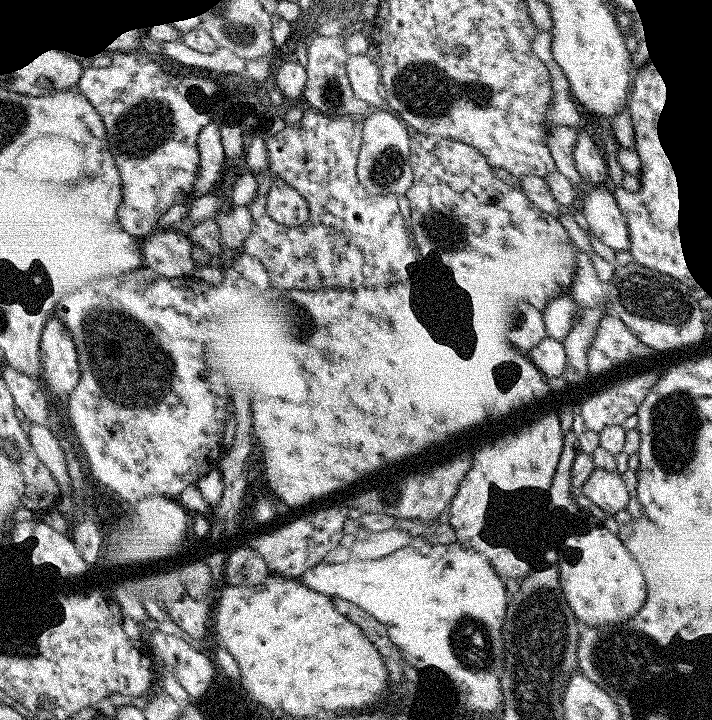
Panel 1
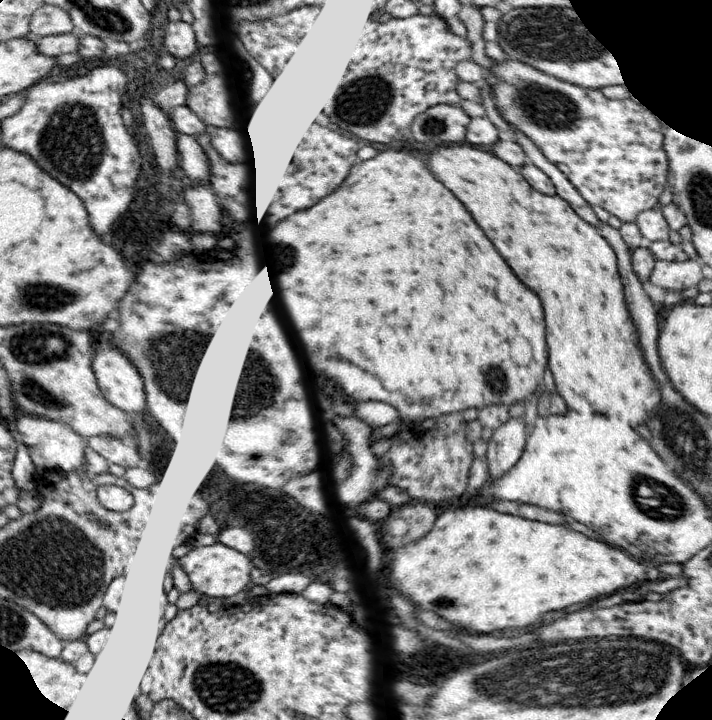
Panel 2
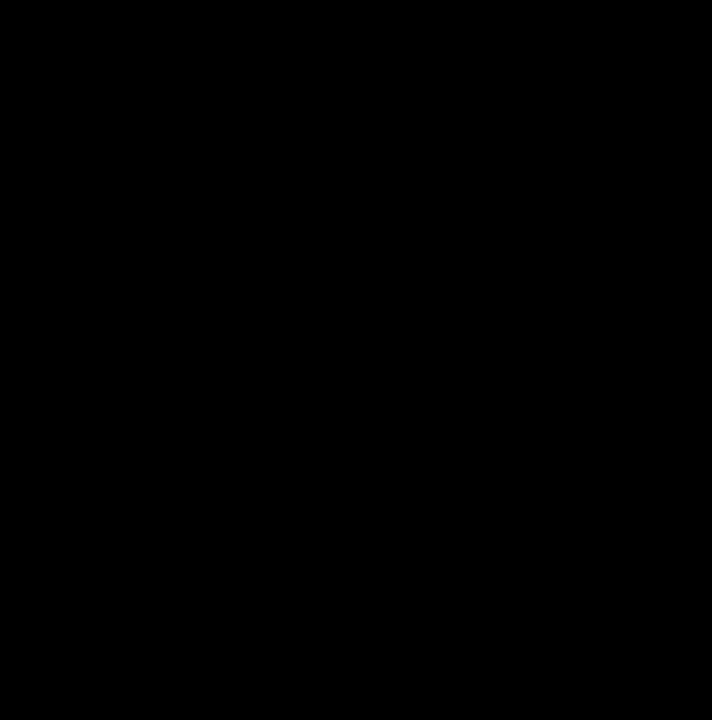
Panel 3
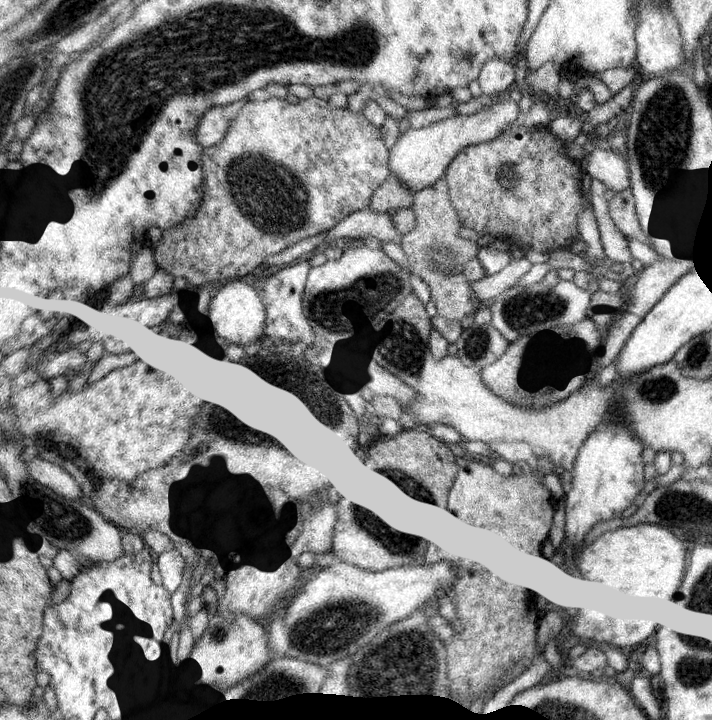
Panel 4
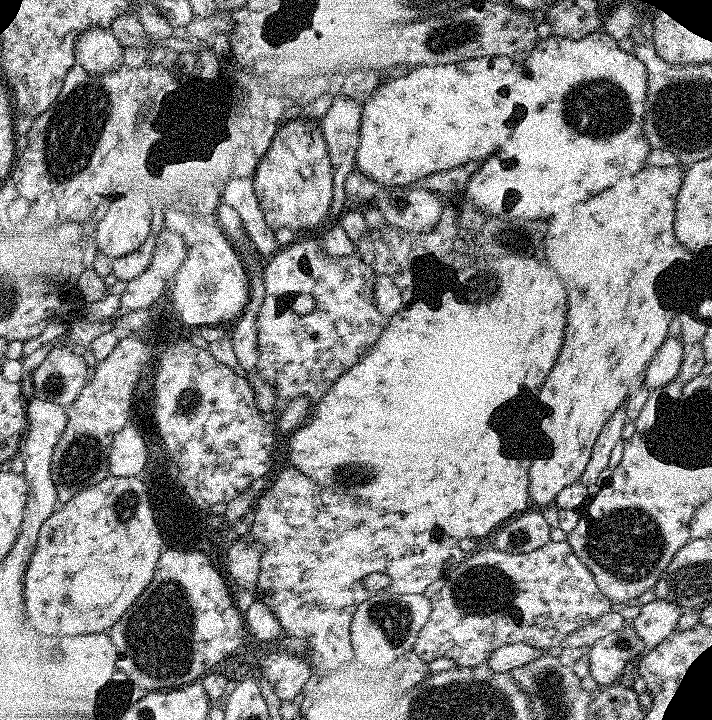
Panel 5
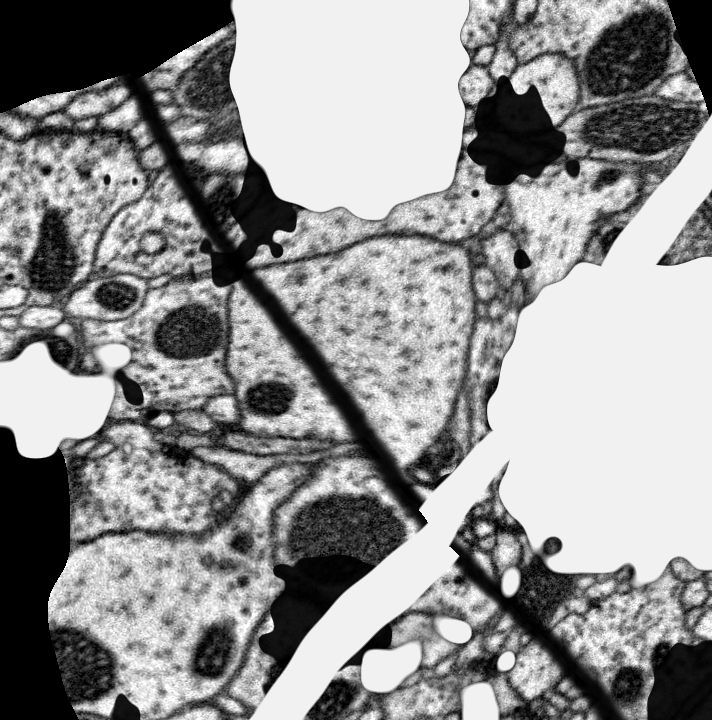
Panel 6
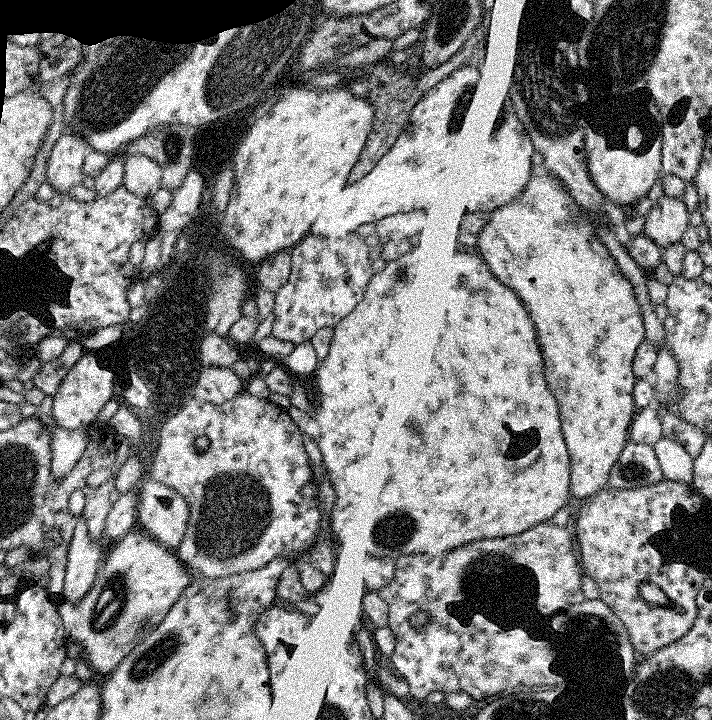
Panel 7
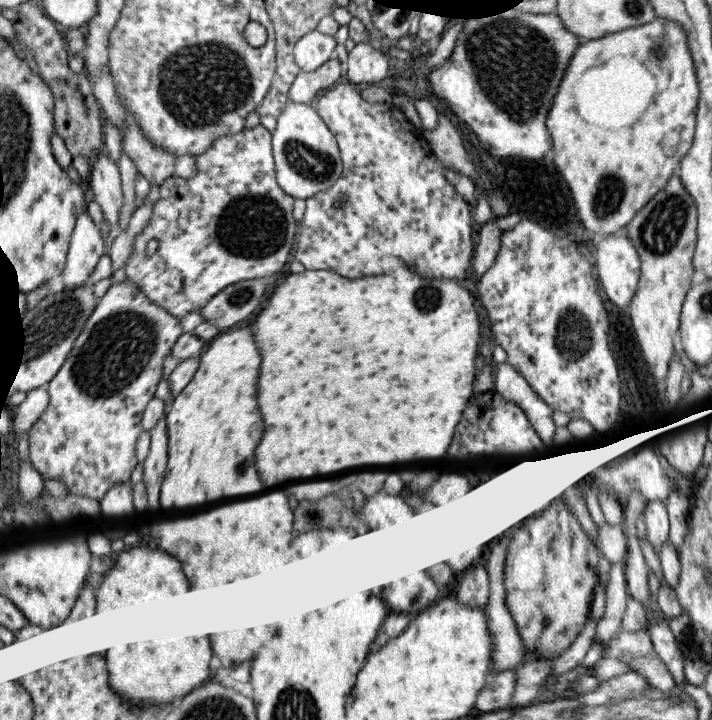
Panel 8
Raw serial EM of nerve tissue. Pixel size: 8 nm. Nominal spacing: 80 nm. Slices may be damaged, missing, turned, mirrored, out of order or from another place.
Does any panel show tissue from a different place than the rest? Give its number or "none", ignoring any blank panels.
4

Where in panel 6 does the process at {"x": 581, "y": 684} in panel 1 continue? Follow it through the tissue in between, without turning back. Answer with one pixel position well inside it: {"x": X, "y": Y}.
{"x": 676, "y": 86}

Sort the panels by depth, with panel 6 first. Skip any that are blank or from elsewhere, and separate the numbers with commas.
6, 7, 1, 2, 8, 5

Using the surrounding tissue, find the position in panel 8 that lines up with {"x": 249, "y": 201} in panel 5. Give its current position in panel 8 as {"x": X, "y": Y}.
{"x": 589, "y": 537}

